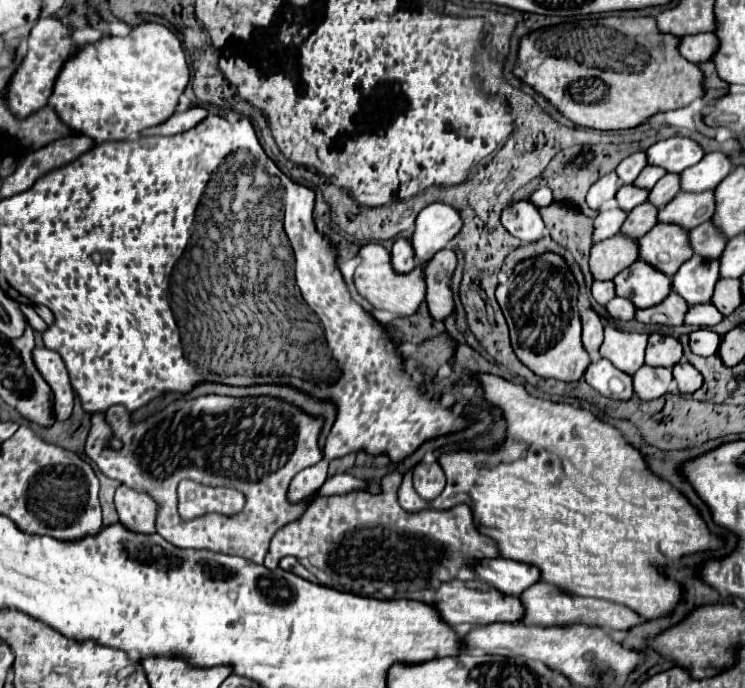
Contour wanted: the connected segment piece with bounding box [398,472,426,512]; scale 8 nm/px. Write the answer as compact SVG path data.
M412 472L406 474L406 482L398 490L398 500L400 500L400 506L408 512L418 512L418 510L426 508L426 502L416 494L416 490L412 486Z

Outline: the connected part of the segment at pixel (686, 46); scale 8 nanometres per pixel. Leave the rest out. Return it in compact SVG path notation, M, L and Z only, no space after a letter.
M696 34L696 36L682 36L680 52L686 60L694 64L710 62L718 52L718 36L716 34Z

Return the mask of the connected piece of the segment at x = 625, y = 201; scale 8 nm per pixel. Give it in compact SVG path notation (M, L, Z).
M630 184L630 186L622 186L622 188L618 190L618 194L616 194L616 202L618 202L618 206L620 206L622 210L630 212L632 208L644 204L644 202L648 200L648 194L650 194L650 190L646 190L646 188L638 188L638 186Z

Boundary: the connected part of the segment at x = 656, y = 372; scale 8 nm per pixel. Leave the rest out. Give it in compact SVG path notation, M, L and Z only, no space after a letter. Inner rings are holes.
M644 364L636 374L634 374L634 392L642 400L654 400L666 394L668 386L672 382L672 370L670 368L652 368Z

